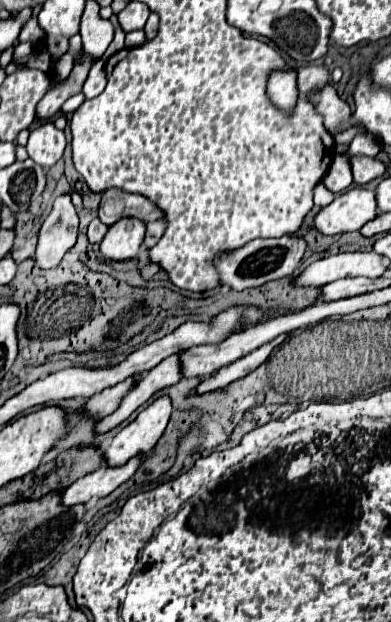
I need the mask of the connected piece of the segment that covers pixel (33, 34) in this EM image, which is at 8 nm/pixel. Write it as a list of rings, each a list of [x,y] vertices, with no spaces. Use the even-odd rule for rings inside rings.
[[[31,17],[27,23],[23,23],[19,41],[31,41],[31,43],[37,43],[39,37],[43,37],[43,31],[37,27],[37,17]]]

